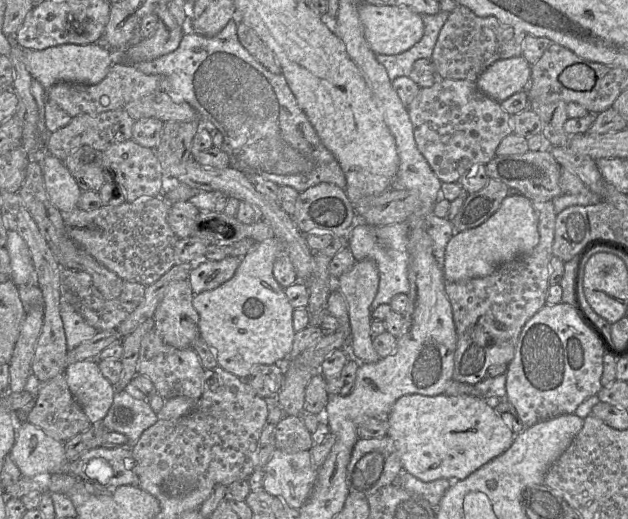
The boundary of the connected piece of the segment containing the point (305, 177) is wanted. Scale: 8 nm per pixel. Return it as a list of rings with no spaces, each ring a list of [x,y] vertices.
[[[234,18],[213,37],[186,32],[173,52],[133,65],[145,74],[160,76],[160,91],[188,103],[200,114],[204,126],[214,125],[222,133],[223,143],[220,149],[228,155],[230,167],[246,175],[260,175],[279,186],[293,187],[299,193],[320,183],[334,184],[346,189],[343,170],[334,155],[321,142],[283,73],[270,72],[242,46],[238,40],[237,22]]]

